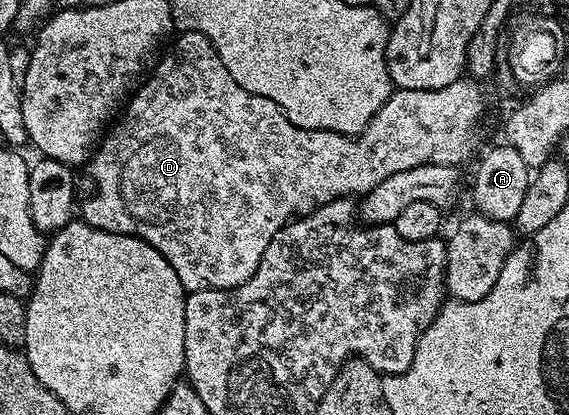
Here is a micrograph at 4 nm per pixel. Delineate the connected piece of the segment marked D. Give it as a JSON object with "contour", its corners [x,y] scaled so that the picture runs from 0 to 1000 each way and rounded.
{"contour":[[[316,77],[311,89],[302,118],[288,137],[279,137],[281,157],[276,164],[272,157],[258,190],[230,224],[221,258],[209,272],[211,292],[207,280],[163,364],[151,412],[162,422],[169,465],[149,487],[144,528],[172,554],[239,569],[271,593],[271,602],[278,602],[278,612],[285,612],[285,622],[292,622],[292,631],[306,641],[306,660],[313,660],[313,680],[320,680],[325,706],[346,704],[357,694],[425,689],[425,680],[432,680],[453,651],[460,612],[467,612],[467,593],[475,593],[482,564],[489,564],[489,554],[496,554],[508,530],[531,520],[536,511],[550,511],[561,492],[649,463],[657,448],[664,448],[664,439],[671,439],[671,429],[699,419],[699,410],[722,410],[726,400],[743,395],[814,398],[814,386],[830,366],[837,306],[842,304],[844,277],[851,270],[851,231],[844,224],[844,212],[837,205],[842,200],[835,190],[810,188],[782,212],[696,212],[629,328],[603,328],[592,318],[538,313],[517,304],[517,294],[510,294],[510,284],[503,284],[499,267],[482,246],[475,246],[475,236],[460,236],[439,217],[425,217],[425,207],[418,207],[418,198],[404,188],[404,169],[390,159],[390,140],[383,140],[376,111],[353,77]]]}

